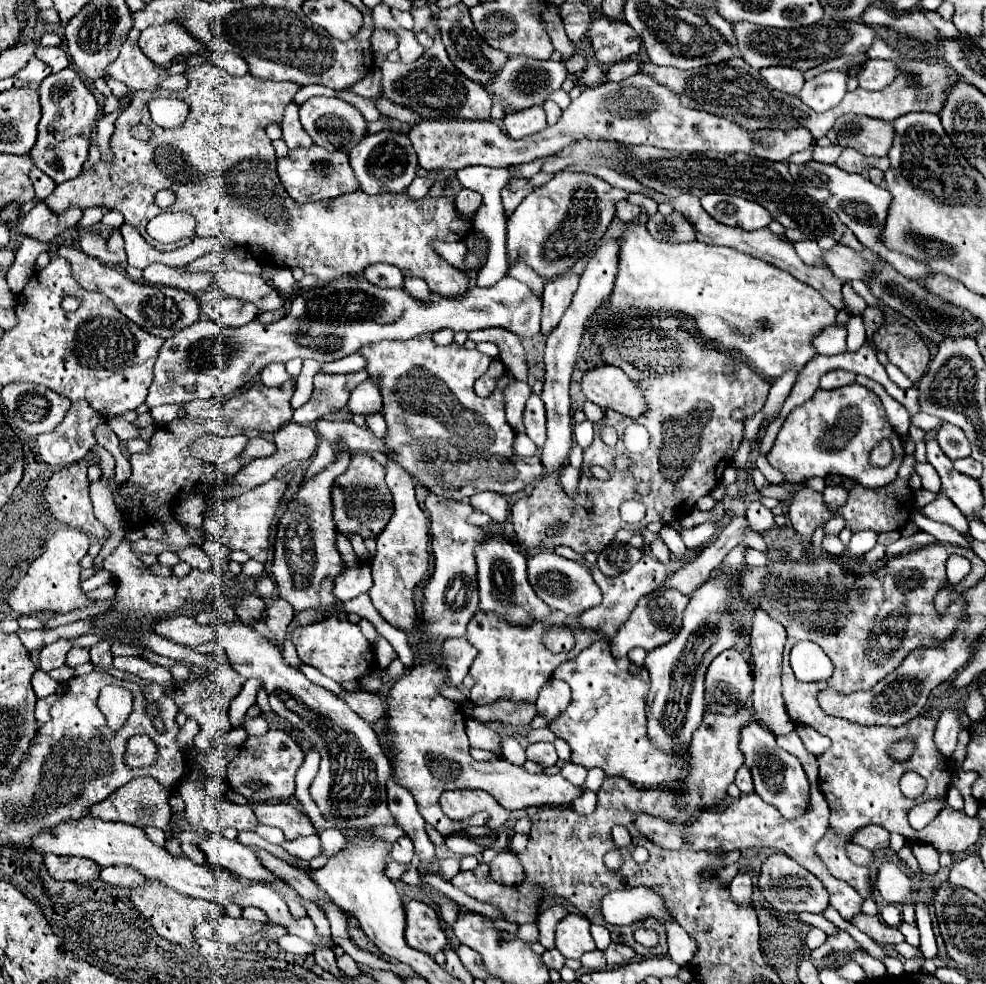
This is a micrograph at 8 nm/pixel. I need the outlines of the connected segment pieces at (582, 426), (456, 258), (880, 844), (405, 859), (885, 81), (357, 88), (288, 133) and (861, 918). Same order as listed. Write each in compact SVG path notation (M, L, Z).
M590 420L574 424L574 440L576 440L576 444L586 448L586 446L590 446L592 438L594 438L594 432L592 432L592 422Z
M460 240L460 242L432 242L432 248L434 252L446 260L452 268L460 270L460 272L468 272L466 264L464 264L464 258L466 258L466 244Z
M866 826L854 834L854 842L868 850L880 850L888 848L890 834L882 826Z
M408 836L396 840L392 844L392 848L390 848L390 856L396 862L400 862L400 864L410 864L410 860L414 858L414 844L412 844L412 840Z
M866 60L858 72L860 88L878 91L894 82L902 74L902 66L894 60Z
M378 70L378 74L368 74L362 82L356 82L350 90L364 96L364 98L378 98L382 94L380 80L382 80L382 76L380 76L380 70Z
M290 102L286 106L286 112L284 112L282 124L280 124L282 129L282 138L284 142L288 144L288 148L308 148L312 146L312 138L306 134L306 130L302 128L300 120L298 120L298 104Z
M860 912L854 918L850 918L848 922L867 934L876 943L899 944L904 942L902 932L898 928L892 928L892 926L882 924L878 916L869 916Z

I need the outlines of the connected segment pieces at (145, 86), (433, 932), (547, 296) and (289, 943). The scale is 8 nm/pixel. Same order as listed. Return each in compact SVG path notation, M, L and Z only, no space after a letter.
M136 28L128 32L128 38L120 46L118 58L108 66L106 72L108 76L124 82L130 90L156 90L158 82L168 78L168 70L154 66L154 62L142 54L138 48L138 36L140 32Z
M408 900L406 906L406 942L430 956L444 950L444 934L438 924L438 914L428 904Z
M572 274L572 276L560 276L554 282L548 282L544 288L544 308L542 308L542 334L550 334L562 314L566 312L566 308L570 306L570 300L578 288L580 276Z
M286 934L277 940L279 948L299 955L313 954L316 946L300 939L298 936Z

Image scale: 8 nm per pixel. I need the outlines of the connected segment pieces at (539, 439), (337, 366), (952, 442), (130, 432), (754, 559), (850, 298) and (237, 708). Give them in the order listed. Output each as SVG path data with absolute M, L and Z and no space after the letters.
M530 396L526 410L524 410L524 426L526 426L526 434L528 438L542 448L544 440L546 440L546 410L544 410L544 402L540 400L540 396Z
M352 354L352 356L346 356L346 358L340 358L340 360L334 360L334 362L328 362L328 364L322 364L322 372L328 372L328 374L350 374L350 372L358 372L366 366L366 360L362 354Z
M942 424L938 428L936 440L942 448L942 452L950 458L950 460L958 460L958 458L966 458L970 456L970 442L966 438L966 434L962 430L958 430L954 424Z
M118 416L118 418L112 418L112 420L106 420L108 424L110 424L110 428L116 432L116 436L120 438L120 440L132 440L132 438L142 438L142 440L150 440L150 436L154 436L156 434L156 430L158 430L158 424L148 424L148 426L144 426L144 428L138 428L138 426L134 426L134 424L130 424L130 422L126 422L122 416Z
M746 548L744 556L746 556L746 564L748 564L748 566L766 566L766 554L762 554L762 552L758 552L758 550Z
M846 282L846 284L842 286L842 294L844 294L844 302L846 302L846 306L848 306L848 310L850 310L852 314L860 314L860 312L866 310L868 304L864 302L864 298L862 298L860 294L854 292L854 288L852 288L850 282Z
M256 678L246 680L246 684L242 686L242 692L232 700L230 710L228 710L232 728L242 726L242 720L244 720L244 716L246 716L246 710L256 702L256 692L258 692L260 684L262 684L262 682L258 682Z

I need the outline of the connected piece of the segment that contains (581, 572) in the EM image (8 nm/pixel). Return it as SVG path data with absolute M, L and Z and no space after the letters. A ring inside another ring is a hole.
M542 550L534 556L528 556L528 582L532 584L538 598L550 608L562 610L566 614L580 614L590 606L596 606L602 600L602 594L582 562L574 562L554 554L552 550Z

